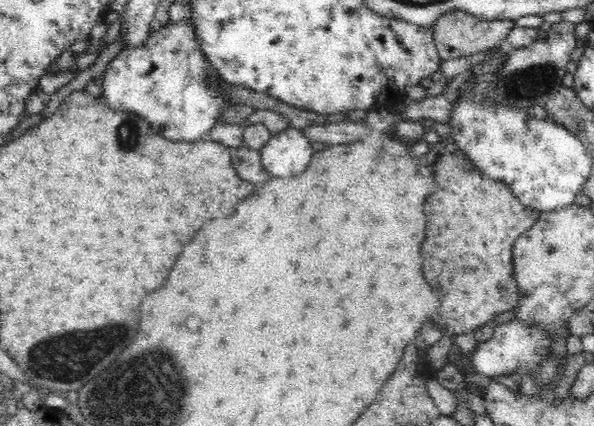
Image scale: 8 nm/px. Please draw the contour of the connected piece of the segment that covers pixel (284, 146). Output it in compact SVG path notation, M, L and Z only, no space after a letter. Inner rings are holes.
M295 128L273 135L260 151L263 167L273 178L301 174L314 153L312 142L304 131Z

